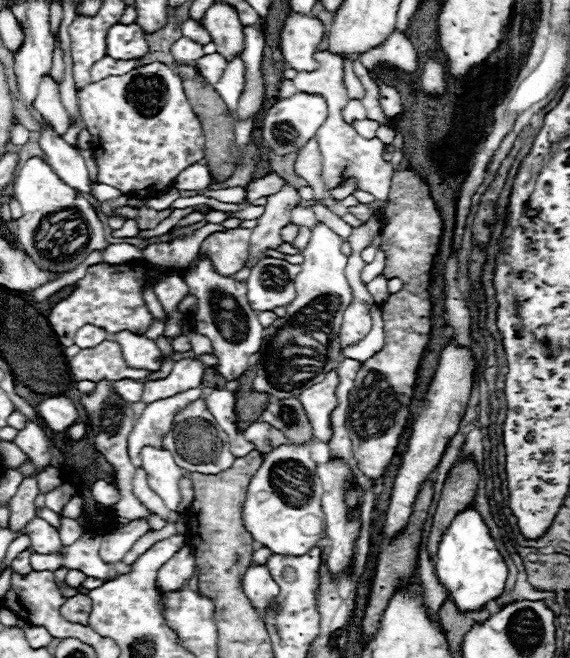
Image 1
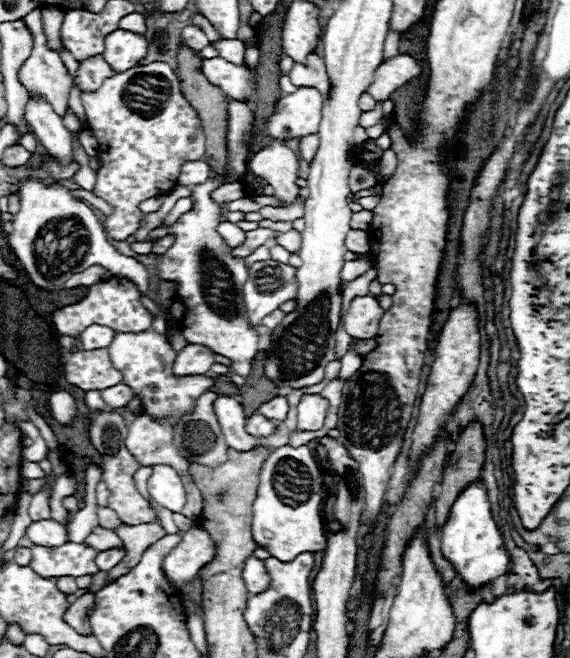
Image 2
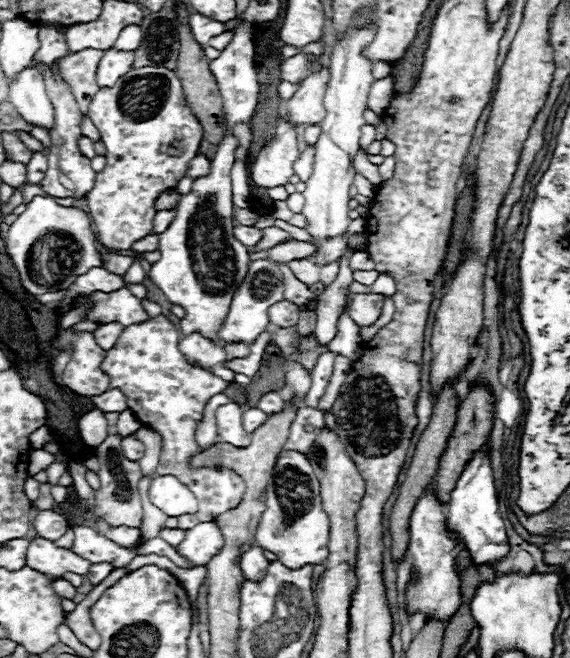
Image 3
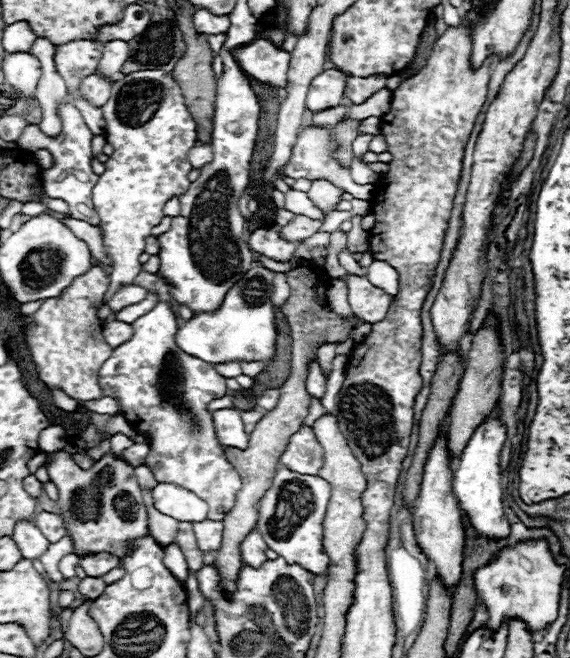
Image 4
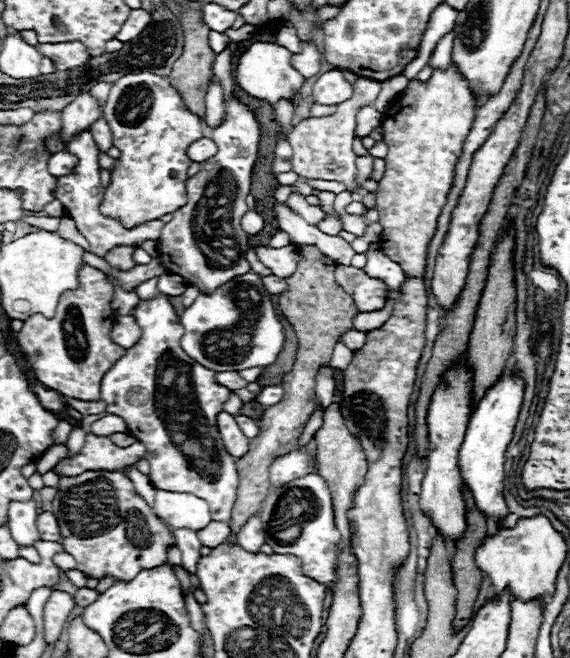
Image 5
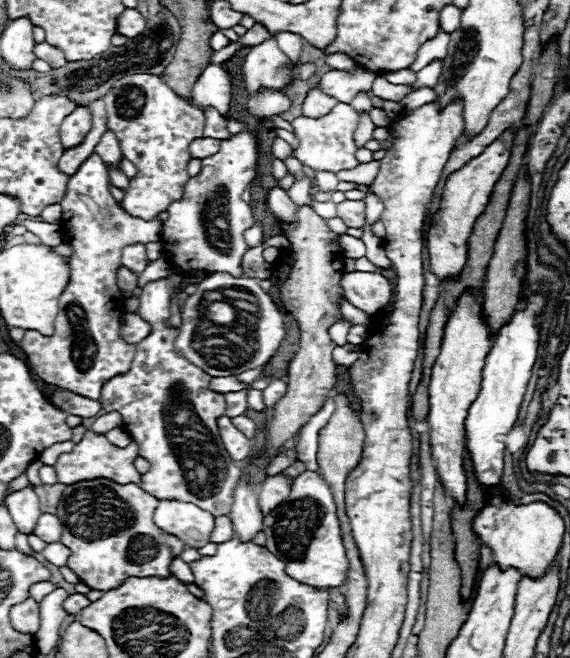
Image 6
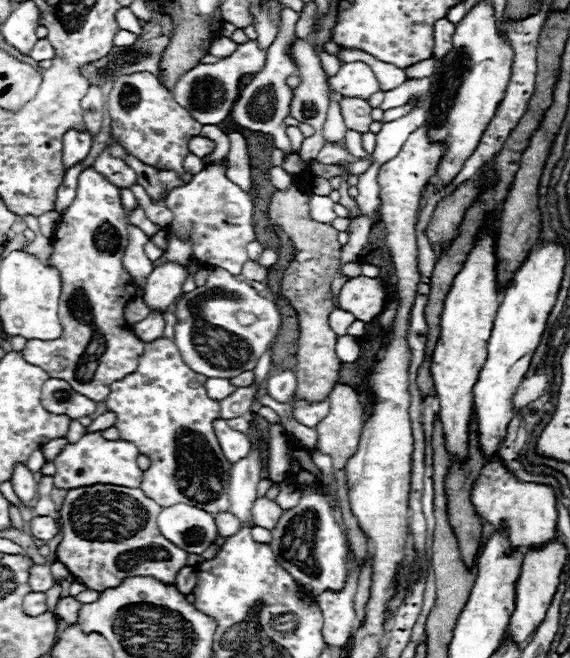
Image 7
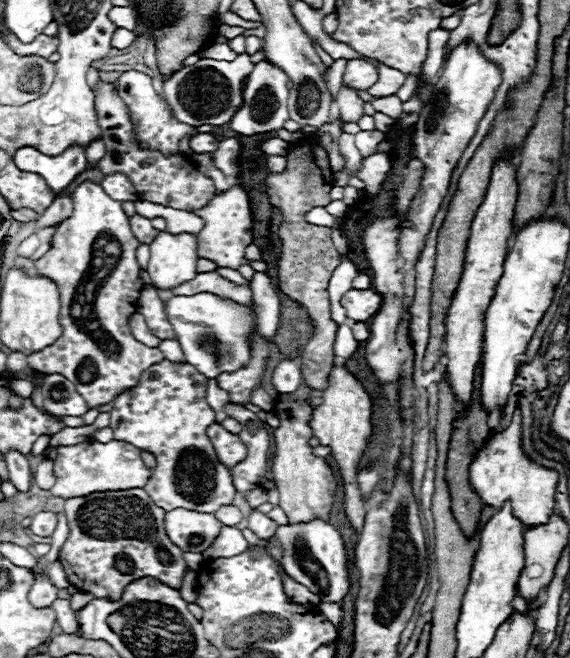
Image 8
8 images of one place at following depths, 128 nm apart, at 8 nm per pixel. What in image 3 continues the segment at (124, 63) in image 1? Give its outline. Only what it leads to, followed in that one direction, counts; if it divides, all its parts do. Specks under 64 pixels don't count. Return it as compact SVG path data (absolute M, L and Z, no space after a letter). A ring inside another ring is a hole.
M86 48L80 52L70 52L62 56L60 76L70 86L70 92L82 114L88 116L88 106L96 94L96 66L104 56L102 50Z

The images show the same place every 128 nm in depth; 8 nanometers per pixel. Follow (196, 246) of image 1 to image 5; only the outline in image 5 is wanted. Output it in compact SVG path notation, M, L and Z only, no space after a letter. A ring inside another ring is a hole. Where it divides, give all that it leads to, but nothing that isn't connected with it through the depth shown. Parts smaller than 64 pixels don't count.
M258 246L256 254L260 256L262 264L272 270L272 274L286 278L296 270L298 256L296 256L296 246L284 246L284 248L266 248Z

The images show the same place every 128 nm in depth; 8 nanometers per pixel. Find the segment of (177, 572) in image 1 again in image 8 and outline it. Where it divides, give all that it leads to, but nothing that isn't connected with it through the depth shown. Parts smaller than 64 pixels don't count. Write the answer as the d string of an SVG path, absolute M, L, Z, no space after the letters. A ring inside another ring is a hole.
M228 504L228 506L222 506L222 508L216 512L216 518L218 518L224 526L236 526L236 524L242 520L242 514L240 514L240 510L238 510L234 504Z

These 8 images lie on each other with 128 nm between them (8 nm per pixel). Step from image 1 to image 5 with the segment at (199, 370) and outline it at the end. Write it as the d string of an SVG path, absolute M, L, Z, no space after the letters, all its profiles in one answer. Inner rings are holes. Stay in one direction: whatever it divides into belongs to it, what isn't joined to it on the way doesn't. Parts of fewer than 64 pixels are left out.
M254 272L232 278L210 294L200 294L180 316L184 336L180 346L192 360L214 372L270 366L284 346L284 326L274 310L262 278Z

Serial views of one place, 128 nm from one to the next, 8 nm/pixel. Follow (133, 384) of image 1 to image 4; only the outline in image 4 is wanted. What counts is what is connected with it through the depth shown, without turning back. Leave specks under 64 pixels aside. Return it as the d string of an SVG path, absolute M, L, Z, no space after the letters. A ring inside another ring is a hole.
M104 396L104 398L98 398L98 400L88 400L88 404L82 404L86 410L90 410L90 412L98 412L98 414L108 414L108 416L112 416L112 414L118 414L120 410L118 410L118 402L114 400L114 398L108 398L108 396Z

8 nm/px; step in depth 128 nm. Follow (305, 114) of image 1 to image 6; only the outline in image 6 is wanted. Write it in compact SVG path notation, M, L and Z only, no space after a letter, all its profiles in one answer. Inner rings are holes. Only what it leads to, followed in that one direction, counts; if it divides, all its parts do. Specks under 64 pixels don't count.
M356 64L354 72L346 72L346 70L326 72L320 80L320 88L324 88L324 92L328 92L328 96L336 98L338 102L350 104L358 92L370 92L374 80L376 80L376 72Z

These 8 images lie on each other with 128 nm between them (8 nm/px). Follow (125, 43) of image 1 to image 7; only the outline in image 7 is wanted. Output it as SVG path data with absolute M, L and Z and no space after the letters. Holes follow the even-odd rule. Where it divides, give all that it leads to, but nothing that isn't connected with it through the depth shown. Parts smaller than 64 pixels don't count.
M68 130L62 138L62 144L64 144L62 164L64 164L64 170L68 170L88 156L88 152L92 148L92 136L88 132Z

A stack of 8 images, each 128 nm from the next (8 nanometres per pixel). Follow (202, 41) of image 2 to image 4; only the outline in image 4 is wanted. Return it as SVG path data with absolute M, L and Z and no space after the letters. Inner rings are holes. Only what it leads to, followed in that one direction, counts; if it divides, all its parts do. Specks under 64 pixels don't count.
M200 8L194 14L194 26L202 34L220 34L220 32L224 34L230 28L230 18L226 14L224 16L216 16L210 10Z

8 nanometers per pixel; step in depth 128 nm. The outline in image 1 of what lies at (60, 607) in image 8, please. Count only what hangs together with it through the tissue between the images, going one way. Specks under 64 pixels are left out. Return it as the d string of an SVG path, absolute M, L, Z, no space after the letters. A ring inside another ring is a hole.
M136 520L130 522L128 526L114 530L112 534L102 536L102 544L100 544L100 558L106 564L114 564L120 562L124 558L124 554L132 548L132 544L144 534L148 532L148 524L146 520Z

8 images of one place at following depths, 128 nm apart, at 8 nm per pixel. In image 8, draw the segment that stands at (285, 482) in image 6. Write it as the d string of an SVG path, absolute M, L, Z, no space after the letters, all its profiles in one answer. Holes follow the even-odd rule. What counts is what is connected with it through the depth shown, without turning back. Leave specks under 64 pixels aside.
M252 512L250 516L248 516L248 528L258 536L258 538L262 538L262 540L268 540L268 538L272 538L274 534L276 534L276 522L272 522L266 514L260 514L260 512Z

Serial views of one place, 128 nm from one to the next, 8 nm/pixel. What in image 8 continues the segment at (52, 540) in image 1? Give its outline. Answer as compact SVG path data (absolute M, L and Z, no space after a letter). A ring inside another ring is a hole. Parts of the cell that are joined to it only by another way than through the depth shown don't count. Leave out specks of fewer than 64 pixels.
M38 512L32 516L30 532L36 536L52 536L56 524L58 524L58 518L54 512Z

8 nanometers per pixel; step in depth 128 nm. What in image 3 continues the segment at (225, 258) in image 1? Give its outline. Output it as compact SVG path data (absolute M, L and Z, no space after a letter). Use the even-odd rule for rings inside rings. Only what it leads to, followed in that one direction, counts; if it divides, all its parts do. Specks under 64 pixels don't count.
M270 226L270 228L264 228L264 240L252 250L268 250L268 248L280 244L280 242L286 242L286 240L292 240L292 236L286 230Z

